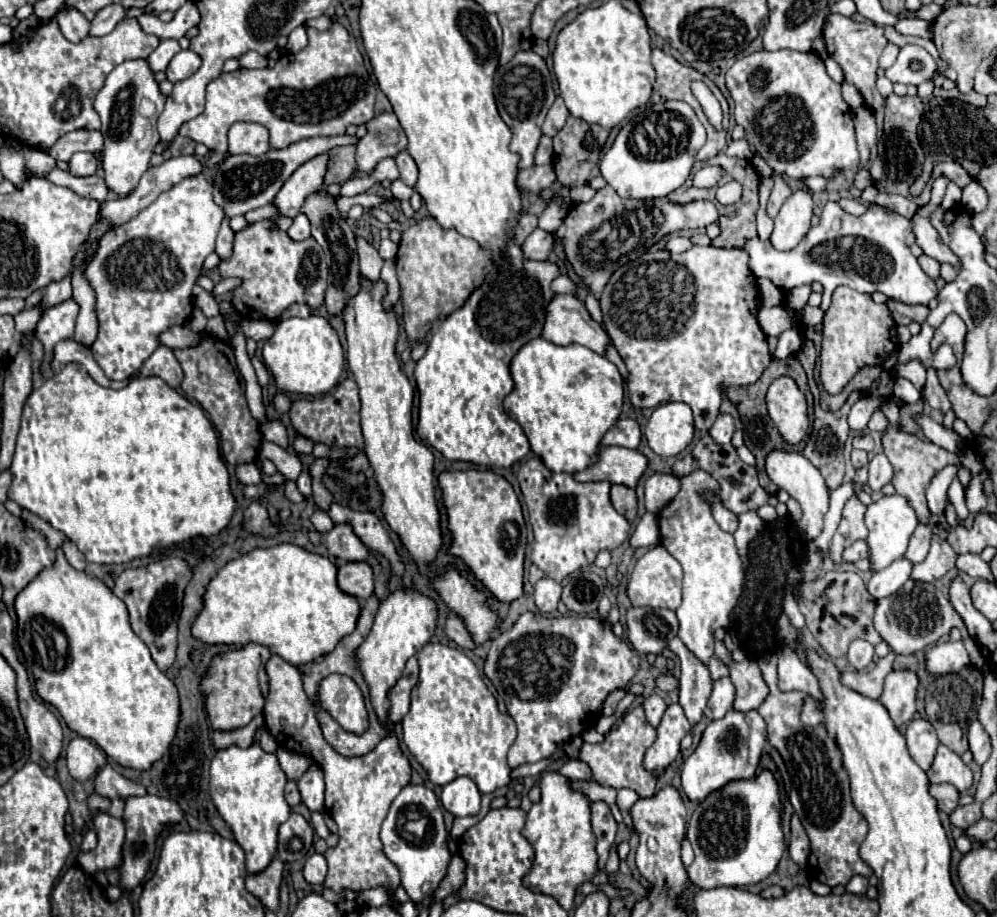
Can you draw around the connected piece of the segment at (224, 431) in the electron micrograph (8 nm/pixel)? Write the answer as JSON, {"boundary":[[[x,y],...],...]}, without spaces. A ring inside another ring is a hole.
{"boundary":[[[206,336],[202,344],[186,350],[176,350],[174,354],[182,364],[182,370],[186,376],[182,382],[182,390],[186,392],[186,396],[194,398],[208,412],[210,422],[220,434],[226,462],[230,466],[236,466],[242,462],[254,462],[260,448],[260,432],[258,432],[258,422],[252,418],[246,404],[244,380],[238,372],[232,346],[228,346],[226,342],[220,342],[214,336]]]}

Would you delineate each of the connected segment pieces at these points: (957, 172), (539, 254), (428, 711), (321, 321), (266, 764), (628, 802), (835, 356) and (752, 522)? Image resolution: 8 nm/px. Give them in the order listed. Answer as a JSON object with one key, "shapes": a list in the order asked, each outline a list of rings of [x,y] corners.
{"shapes":[[[[942,162],[942,166],[938,166],[938,170],[936,170],[936,178],[938,176],[946,176],[954,184],[958,184],[960,188],[964,188],[964,186],[968,186],[972,182],[968,172],[960,164],[956,164],[956,162]]],[[[536,228],[522,244],[522,252],[526,260],[546,260],[550,250],[552,250],[552,234],[540,228]]],[[[432,642],[418,652],[418,662],[420,680],[412,690],[410,712],[402,720],[402,728],[408,750],[428,772],[430,782],[444,786],[458,776],[468,776],[470,780],[474,780],[480,794],[488,794],[500,786],[506,786],[510,782],[510,766],[506,762],[506,754],[512,742],[516,740],[516,724],[512,716],[500,714],[496,698],[480,678],[480,672],[474,662],[456,648]]],[[[310,314],[308,318],[288,318],[280,322],[272,338],[262,350],[266,368],[272,370],[278,390],[302,394],[302,396],[322,396],[330,392],[344,370],[344,348],[340,338],[328,318],[320,314]]],[[[258,744],[250,748],[230,746],[216,752],[210,764],[210,798],[218,814],[232,828],[234,840],[244,848],[248,874],[262,872],[276,856],[278,826],[290,816],[290,806],[284,800],[286,780],[276,754],[264,752]]],[[[622,788],[622,790],[618,790],[618,808],[620,808],[620,812],[622,812],[624,822],[628,824],[628,828],[632,828],[628,810],[630,810],[630,806],[632,806],[638,798],[640,798],[640,796],[638,796],[634,790],[630,790],[630,788]]],[[[838,286],[832,294],[832,304],[824,312],[824,340],[820,380],[830,394],[838,394],[862,366],[882,364],[886,356],[898,350],[896,324],[886,304],[876,304],[870,294],[860,294],[852,288]]],[[[744,512],[738,516],[738,530],[734,532],[734,538],[736,538],[736,548],[742,554],[746,554],[746,548],[748,548],[748,542],[762,530],[764,522],[760,520],[760,516],[756,512]]]]}

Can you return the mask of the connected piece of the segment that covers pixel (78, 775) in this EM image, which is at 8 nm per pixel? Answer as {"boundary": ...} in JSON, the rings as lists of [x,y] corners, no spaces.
{"boundary":[[[76,736],[66,750],[70,776],[78,782],[86,782],[96,776],[96,772],[106,764],[106,756],[88,738]]]}

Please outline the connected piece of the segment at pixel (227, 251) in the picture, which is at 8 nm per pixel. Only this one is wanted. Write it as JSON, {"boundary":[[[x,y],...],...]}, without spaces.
{"boundary":[[[332,136],[332,138],[314,138],[314,140],[300,140],[298,144],[292,144],[290,148],[282,150],[270,150],[262,156],[228,156],[222,164],[216,168],[216,178],[214,178],[214,200],[226,208],[226,220],[220,226],[218,240],[216,240],[216,254],[226,260],[232,256],[232,244],[234,244],[234,232],[228,226],[228,220],[236,214],[246,214],[248,210],[254,210],[258,206],[270,204],[282,184],[290,178],[290,174],[302,166],[304,162],[312,160],[318,154],[328,152],[334,146],[346,146],[346,144],[358,144],[356,136]]]}

